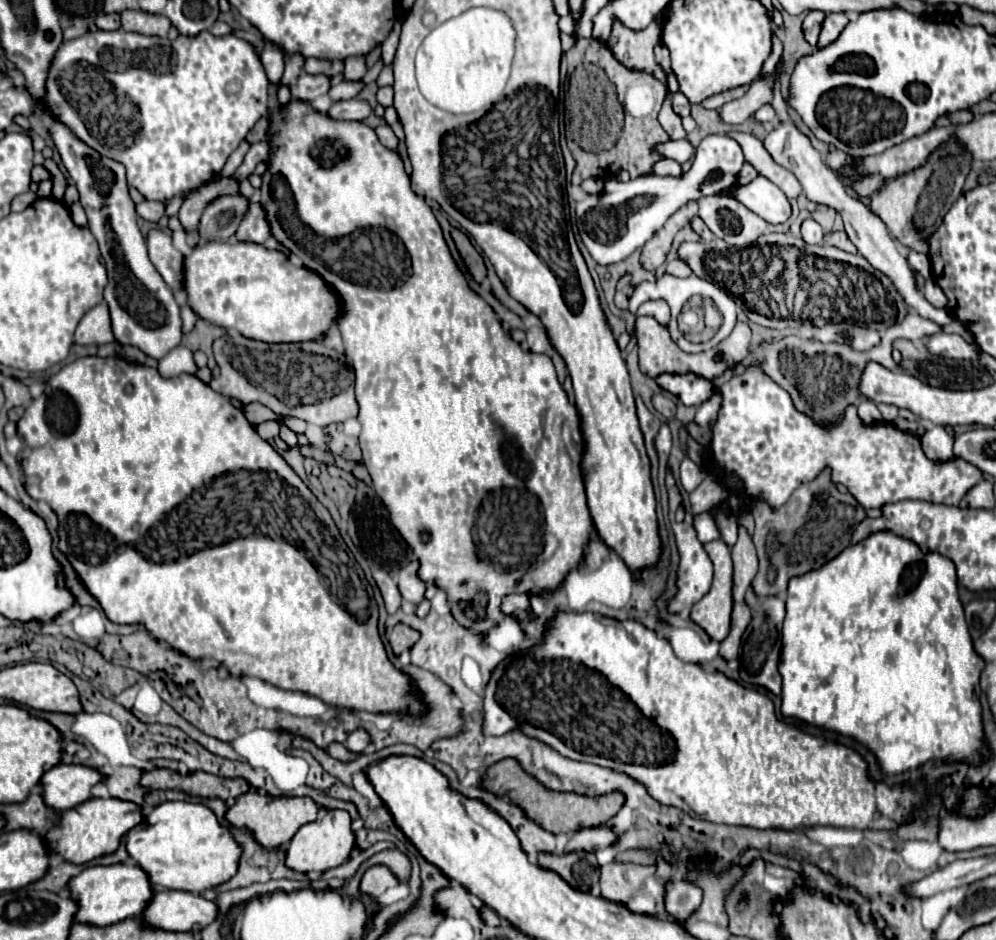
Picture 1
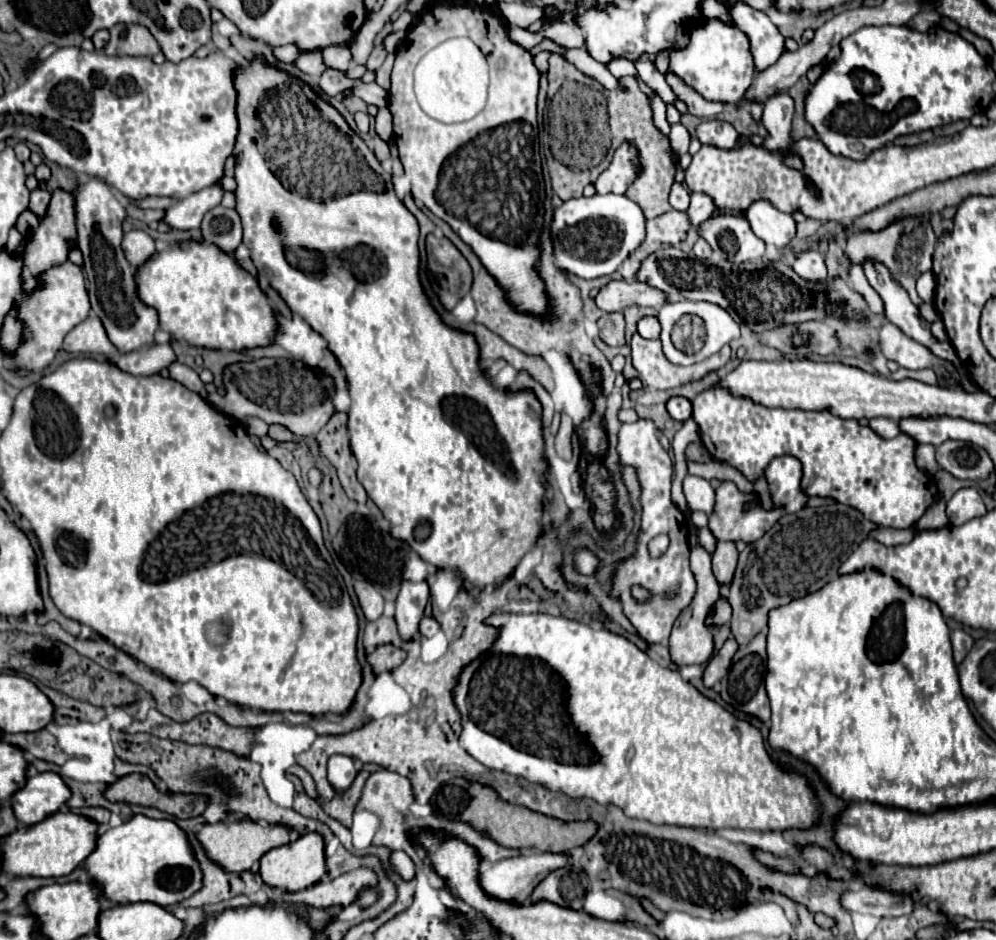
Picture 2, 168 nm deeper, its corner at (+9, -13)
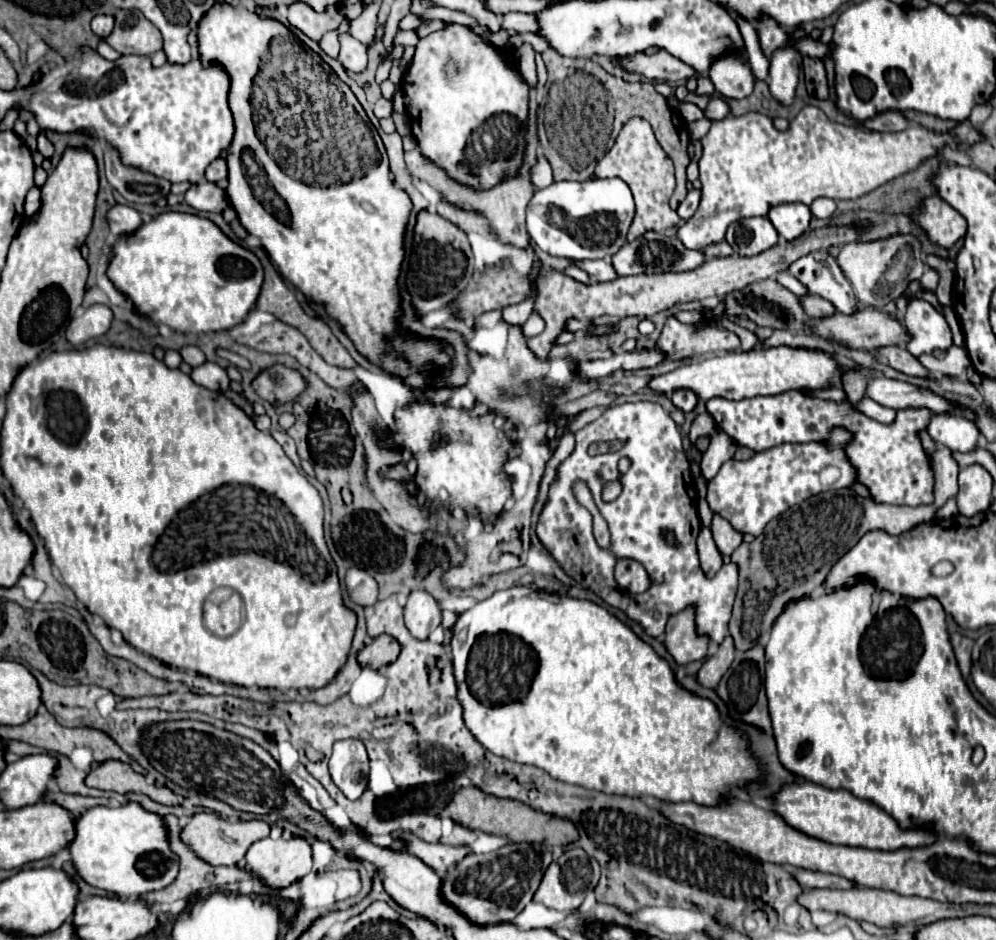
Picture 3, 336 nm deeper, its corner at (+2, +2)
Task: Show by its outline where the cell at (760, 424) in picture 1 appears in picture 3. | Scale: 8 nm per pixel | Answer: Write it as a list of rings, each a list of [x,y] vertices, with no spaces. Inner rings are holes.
[[[784,392],[782,396],[754,396],[740,402],[714,398],[706,402],[706,410],[722,432],[754,452],[762,452],[780,442],[826,442],[834,428],[844,428],[852,434],[852,440],[844,446],[846,458],[854,466],[858,482],[870,490],[874,502],[906,506],[934,502],[934,472],[918,436],[930,424],[930,412],[926,412],[926,408],[898,410],[892,424],[880,424],[858,412],[848,400],[834,402],[802,392]]]

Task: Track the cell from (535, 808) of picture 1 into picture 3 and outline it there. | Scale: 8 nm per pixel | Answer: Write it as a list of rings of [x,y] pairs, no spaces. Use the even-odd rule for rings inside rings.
[[[464,786],[460,788],[450,804],[446,804],[440,812],[440,816],[448,816],[468,828],[478,828],[482,832],[490,832],[490,834],[496,834],[496,836],[508,836],[512,842],[544,842],[544,844],[572,844],[578,840],[578,828],[574,822],[566,820],[566,818],[558,818],[558,816],[552,816],[552,814],[546,814],[546,812],[540,812],[540,810],[534,810],[530,808],[528,804],[520,802],[520,800],[508,800],[508,798],[498,798],[498,796],[492,796],[492,794],[486,794],[482,792],[480,788],[476,786]]]

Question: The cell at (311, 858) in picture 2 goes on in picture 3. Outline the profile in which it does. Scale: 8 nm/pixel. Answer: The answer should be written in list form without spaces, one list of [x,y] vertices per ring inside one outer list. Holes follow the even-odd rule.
[[[292,836],[292,838],[264,838],[258,840],[250,846],[246,854],[246,864],[252,870],[252,874],[260,876],[270,888],[284,888],[300,878],[304,878],[312,870],[312,846],[306,838],[302,836]]]

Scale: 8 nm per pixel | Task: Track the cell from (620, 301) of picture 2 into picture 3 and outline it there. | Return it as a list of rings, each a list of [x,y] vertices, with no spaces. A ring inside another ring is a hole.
[[[602,258],[602,260],[584,260],[584,262],[574,262],[576,266],[580,266],[582,270],[588,272],[590,280],[594,284],[598,282],[612,282],[618,278],[618,274],[614,272],[612,260],[610,258]]]

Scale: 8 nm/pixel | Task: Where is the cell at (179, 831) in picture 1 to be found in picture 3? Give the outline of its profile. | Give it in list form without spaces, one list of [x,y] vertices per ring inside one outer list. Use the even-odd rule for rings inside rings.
[[[128,802],[118,808],[90,808],[76,820],[76,828],[78,836],[68,850],[72,852],[78,874],[96,888],[120,898],[138,898],[170,886],[178,876],[180,858],[168,846],[168,826],[164,818],[148,812],[138,802]]]

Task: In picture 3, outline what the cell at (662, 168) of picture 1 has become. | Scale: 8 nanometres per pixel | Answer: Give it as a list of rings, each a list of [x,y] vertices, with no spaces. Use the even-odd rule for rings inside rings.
[[[752,216],[738,220],[738,238],[734,240],[736,242],[730,244],[734,252],[740,256],[752,256],[774,246],[778,242],[778,232],[766,216]]]

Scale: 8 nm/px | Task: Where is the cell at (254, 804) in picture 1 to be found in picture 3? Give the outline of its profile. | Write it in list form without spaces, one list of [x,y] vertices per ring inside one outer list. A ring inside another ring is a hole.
[[[200,812],[194,814],[192,822],[184,826],[182,830],[182,840],[186,840],[186,844],[190,844],[194,848],[194,852],[198,852],[198,856],[202,856],[202,860],[206,860],[208,864],[214,866],[232,866],[232,864],[240,864],[248,852],[248,848],[270,836],[270,824],[266,824],[264,820],[224,820],[214,812]]]

